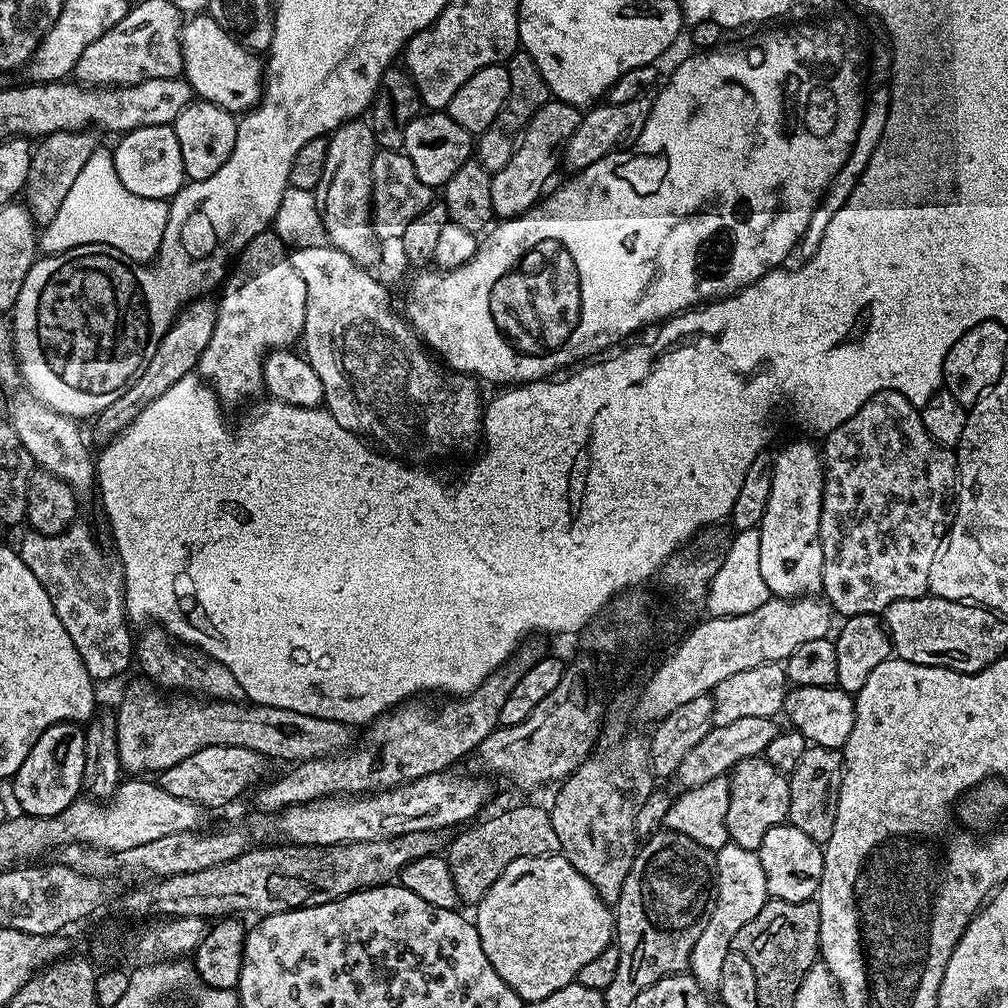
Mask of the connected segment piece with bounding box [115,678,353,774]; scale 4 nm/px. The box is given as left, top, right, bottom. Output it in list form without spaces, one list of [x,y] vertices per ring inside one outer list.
[[[139,679],[125,690],[120,708],[115,709],[120,766],[128,774],[159,774],[170,766],[178,766],[182,758],[190,758],[190,754],[206,746],[242,746],[269,761],[299,762],[343,753],[347,749],[344,747],[353,743],[353,729],[337,720],[235,700],[201,702],[196,698],[176,698],[180,700],[168,701],[157,685]]]

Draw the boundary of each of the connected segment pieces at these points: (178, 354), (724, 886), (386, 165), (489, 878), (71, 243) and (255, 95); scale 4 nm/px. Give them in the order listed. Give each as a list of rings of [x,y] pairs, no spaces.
[[[212,298],[194,300],[181,308],[170,330],[166,330],[162,342],[158,342],[158,350],[154,350],[154,358],[146,362],[146,370],[142,370],[140,377],[126,389],[122,398],[118,398],[118,402],[106,406],[106,410],[102,410],[100,415],[95,417],[94,424],[98,435],[105,436],[104,438],[117,436],[147,404],[154,402],[154,398],[166,394],[166,390],[170,390],[170,386],[174,386],[178,378],[184,378],[197,371],[202,350],[206,350],[206,345],[210,342],[210,334],[214,334],[216,321],[217,301],[208,299]]]
[[[729,842],[716,852],[716,896],[714,910],[710,914],[710,922],[706,922],[706,930],[694,944],[690,954],[688,967],[690,974],[705,990],[714,990],[718,986],[718,973],[722,970],[722,958],[733,951],[736,935],[746,922],[750,922],[767,904],[769,899],[766,878],[763,873],[759,853],[746,850]]]
[[[402,150],[377,151],[372,163],[372,225],[382,242],[399,242],[406,226],[434,203],[434,190],[421,182],[410,158]]]
[[[520,804],[517,808],[508,808],[489,820],[481,819],[481,824],[473,823],[465,827],[464,832],[446,851],[448,869],[454,878],[454,886],[458,890],[461,901],[475,906],[498,882],[502,870],[510,866],[518,858],[531,856],[554,856],[560,852],[558,834],[554,834],[552,813],[547,807],[539,808],[536,804]]]
[[[98,150],[90,154],[90,162],[82,166],[78,178],[74,178],[74,186],[70,186],[66,198],[62,198],[62,206],[58,206],[54,221],[55,247],[65,252],[79,244],[105,244],[133,262],[155,261],[166,230],[168,205],[166,200],[138,198],[138,194],[130,194],[114,170],[111,155]]]
[[[196,14],[185,19],[180,30],[180,46],[184,59],[183,79],[199,99],[222,106],[233,114],[250,112],[260,103],[265,69],[261,57],[240,45],[213,16]]]

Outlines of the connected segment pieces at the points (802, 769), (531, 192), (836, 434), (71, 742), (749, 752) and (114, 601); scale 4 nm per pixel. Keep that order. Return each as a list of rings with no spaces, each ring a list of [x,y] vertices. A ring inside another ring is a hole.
[[[809,746],[802,762],[788,776],[790,786],[790,810],[788,820],[802,834],[810,834],[814,842],[823,845],[834,830],[836,807],[840,797],[840,779],[844,773],[843,751],[835,748]]]
[[[555,98],[549,99],[532,115],[510,162],[506,162],[502,170],[491,173],[490,202],[493,217],[520,216],[530,211],[545,195],[549,187],[548,179],[555,174],[556,167],[561,167],[563,150],[570,142],[574,130],[578,130],[581,115],[581,109]]]
[[[879,392],[858,410],[842,426],[823,437],[822,459],[824,462],[824,497],[822,498],[822,522],[820,523],[820,541],[822,542],[822,596],[831,604],[841,617],[858,614],[880,614],[899,600],[918,598],[928,592],[930,582],[930,566],[934,563],[934,554],[938,554],[944,537],[948,531],[950,517],[954,512],[954,497],[958,487],[955,451],[943,448],[926,434],[926,426],[920,417],[920,409],[910,403],[905,396],[897,392]]]
[[[61,722],[50,726],[34,742],[34,750],[26,754],[26,762],[16,775],[11,777],[12,796],[21,813],[26,816],[57,816],[66,810],[81,795],[82,762],[86,762],[84,753],[84,728],[76,722]]]
[[[767,716],[766,718],[738,718],[738,722],[730,722],[726,726],[713,726],[706,736],[686,754],[686,758],[682,760],[682,764],[678,766],[674,775],[675,782],[680,783],[681,789],[697,788],[702,786],[704,782],[710,782],[710,778],[718,778],[731,773],[738,762],[742,762],[751,756],[763,754],[766,746],[770,746],[770,742],[774,742],[774,738],[778,734],[776,723],[777,721],[773,717]]]
[[[73,522],[64,532],[58,534],[42,534],[29,531],[28,537],[18,544],[22,562],[34,570],[34,578],[42,582],[42,590],[50,594],[50,602],[54,602],[54,610],[58,618],[62,618],[62,626],[66,626],[66,634],[74,641],[78,654],[82,654],[82,666],[92,675],[93,681],[112,680],[120,676],[134,664],[134,632],[128,629],[129,617],[124,611],[124,570],[119,559],[107,556],[100,549],[96,536],[81,522]]]

